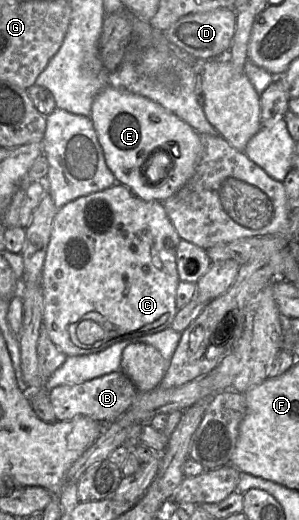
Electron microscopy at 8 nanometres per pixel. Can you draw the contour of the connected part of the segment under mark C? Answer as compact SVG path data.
M119 183L105 190L75 199L59 208L54 217L42 271L43 329L52 343L67 356L88 355L104 351L117 342L155 334L169 328L178 311L176 307L176 290L180 280L176 256L180 241L181 238L170 221L163 203L144 201L137 197L128 187Z

